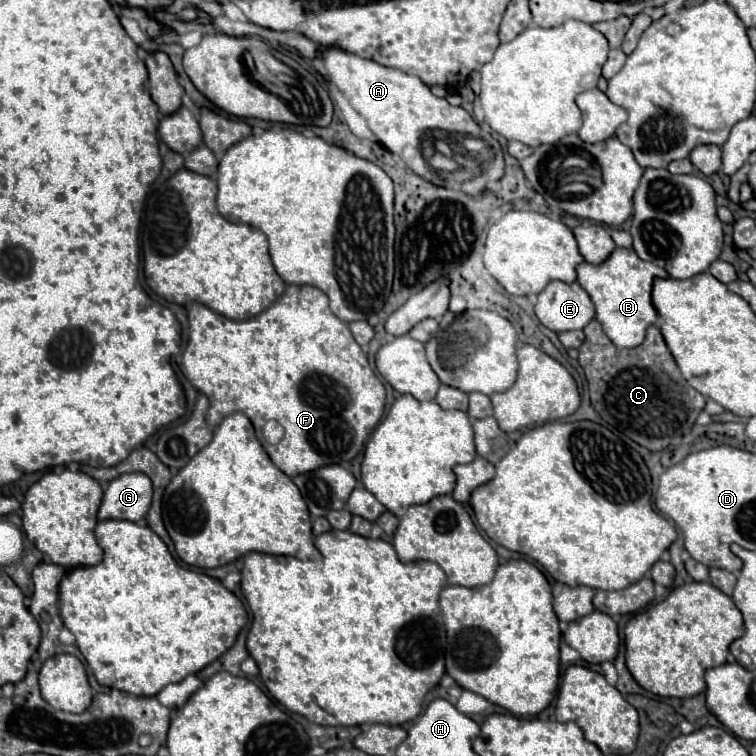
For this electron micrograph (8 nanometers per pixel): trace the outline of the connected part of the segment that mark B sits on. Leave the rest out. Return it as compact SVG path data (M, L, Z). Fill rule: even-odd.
M616 248L610 258L598 266L582 262L578 266L578 282L588 292L596 306L596 320L602 324L606 336L618 346L618 348L636 348L642 344L646 328L650 324L656 324L658 312L652 304L650 292L654 278L668 278L666 270L644 262L636 256L636 252L630 248Z

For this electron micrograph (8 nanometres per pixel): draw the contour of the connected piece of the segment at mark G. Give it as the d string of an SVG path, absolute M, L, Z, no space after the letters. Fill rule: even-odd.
M122 474L106 486L102 506L98 512L98 520L118 518L118 520L140 522L142 518L146 518L150 502L152 502L152 480L146 474Z

